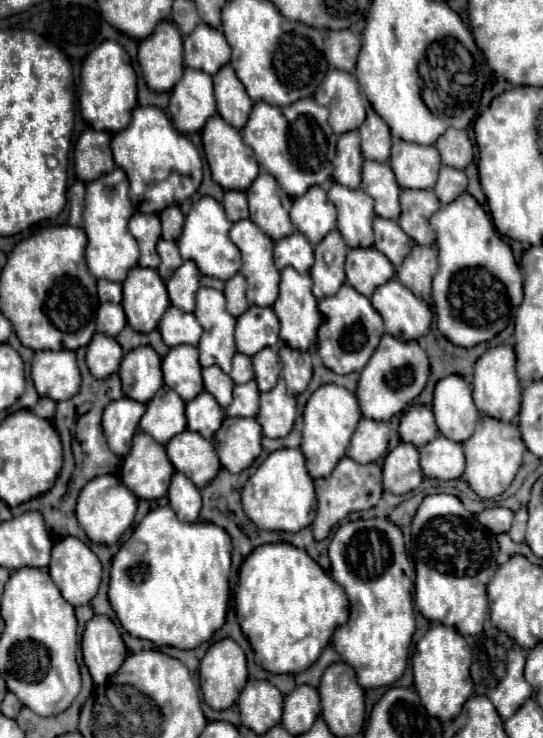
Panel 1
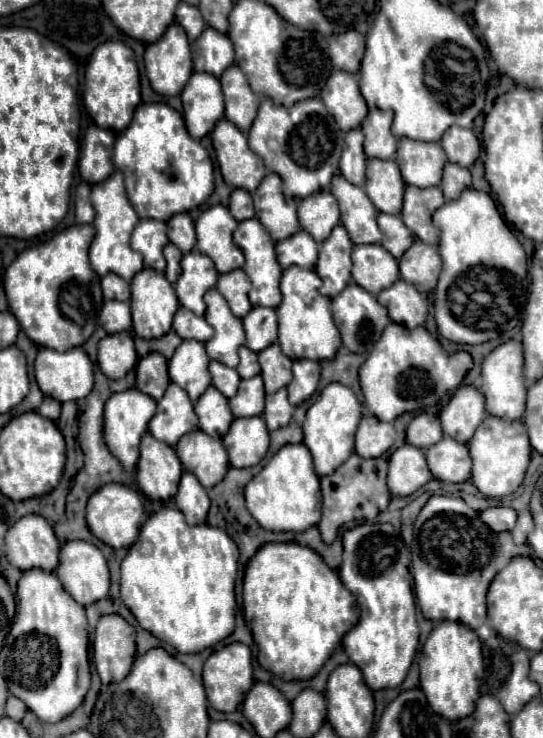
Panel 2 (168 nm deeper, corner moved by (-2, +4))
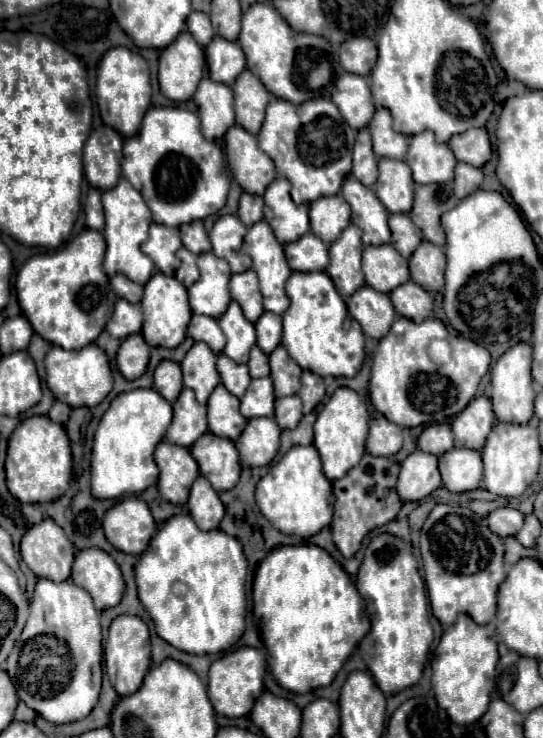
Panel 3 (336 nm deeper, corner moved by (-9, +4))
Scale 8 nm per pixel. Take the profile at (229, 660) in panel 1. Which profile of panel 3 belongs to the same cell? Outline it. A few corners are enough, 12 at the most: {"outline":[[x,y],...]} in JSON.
{"outline":[[238,647],[210,665],[218,715],[244,717],[264,691],[264,651]]}

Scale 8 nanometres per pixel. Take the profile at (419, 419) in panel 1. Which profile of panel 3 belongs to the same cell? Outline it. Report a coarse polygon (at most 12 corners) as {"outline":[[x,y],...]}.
{"outline":[[446,423],[424,427],[418,449],[442,455],[454,447]]}

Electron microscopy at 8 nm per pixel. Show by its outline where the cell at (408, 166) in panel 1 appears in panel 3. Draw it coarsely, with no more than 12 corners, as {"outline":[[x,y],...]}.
{"outline":[[432,133],[410,139],[416,183],[450,183],[454,153]]}

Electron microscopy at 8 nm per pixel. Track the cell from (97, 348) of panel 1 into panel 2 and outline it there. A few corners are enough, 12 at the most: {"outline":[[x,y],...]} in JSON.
{"outline":[[133,335],[101,339],[97,361],[109,379],[137,365]]}

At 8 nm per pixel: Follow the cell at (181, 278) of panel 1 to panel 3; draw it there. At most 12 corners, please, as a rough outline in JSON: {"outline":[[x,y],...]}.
{"outline":[[198,255],[200,279],[188,287],[194,313],[216,319],[230,303],[230,267]]}

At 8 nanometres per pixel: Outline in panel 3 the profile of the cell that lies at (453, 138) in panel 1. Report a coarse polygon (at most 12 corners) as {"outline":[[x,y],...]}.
{"outline":[[486,129],[448,141],[458,161],[482,167],[492,155]]}

